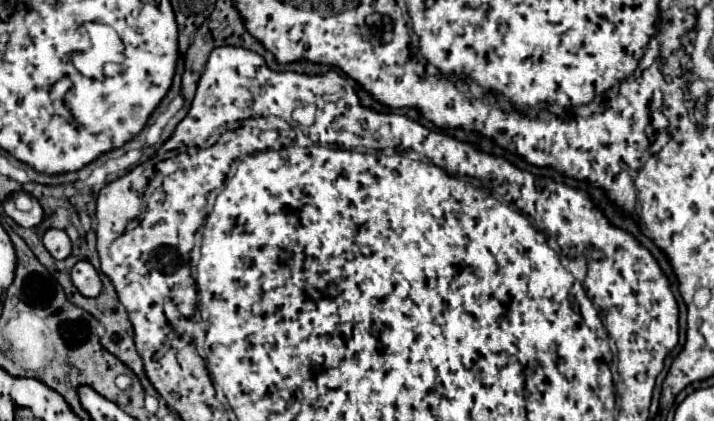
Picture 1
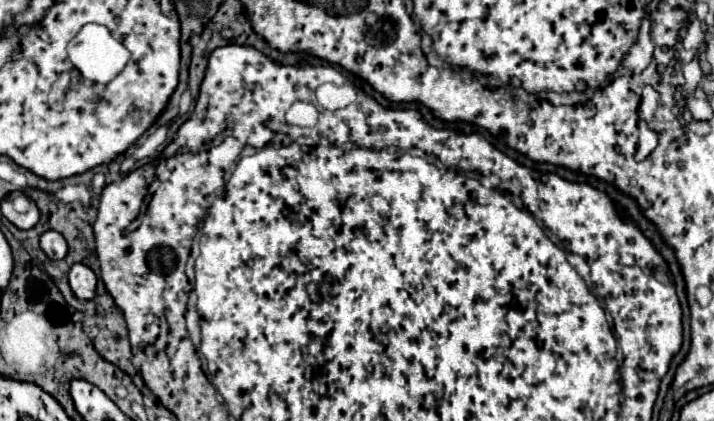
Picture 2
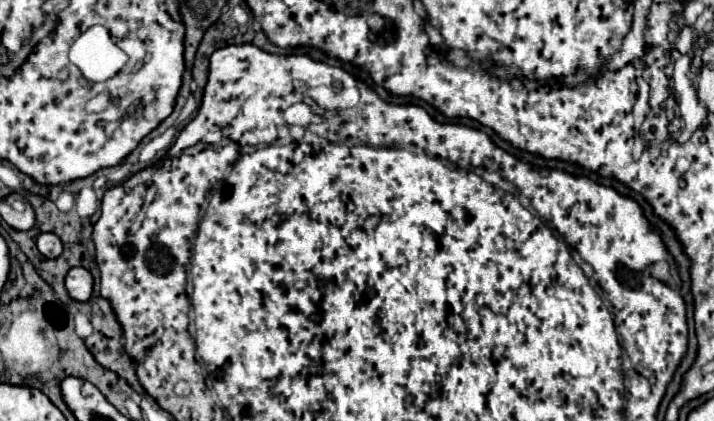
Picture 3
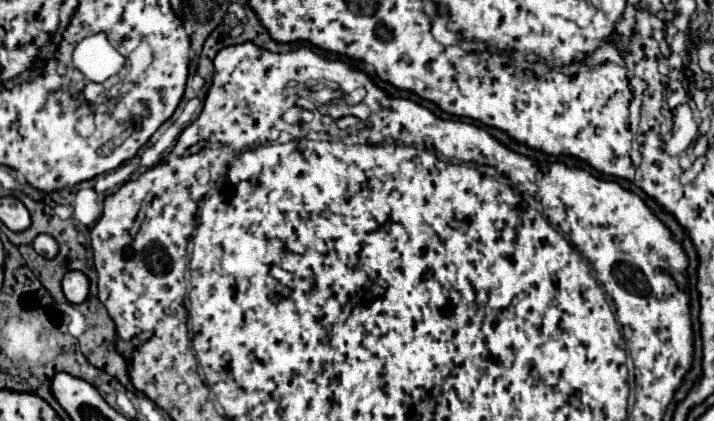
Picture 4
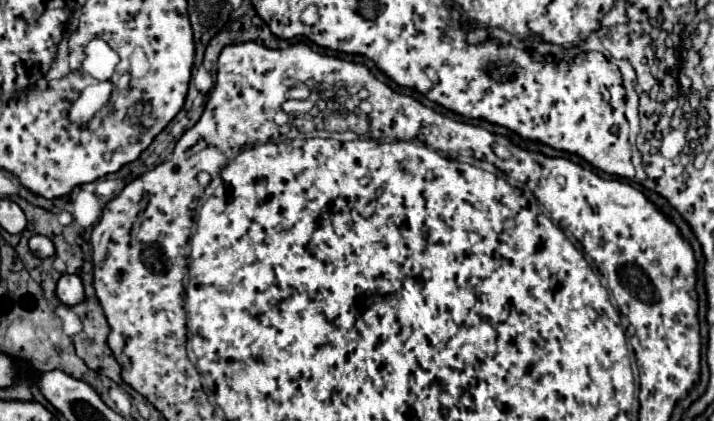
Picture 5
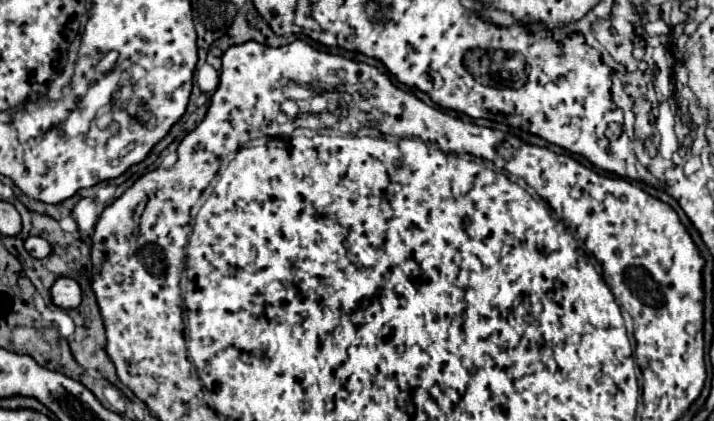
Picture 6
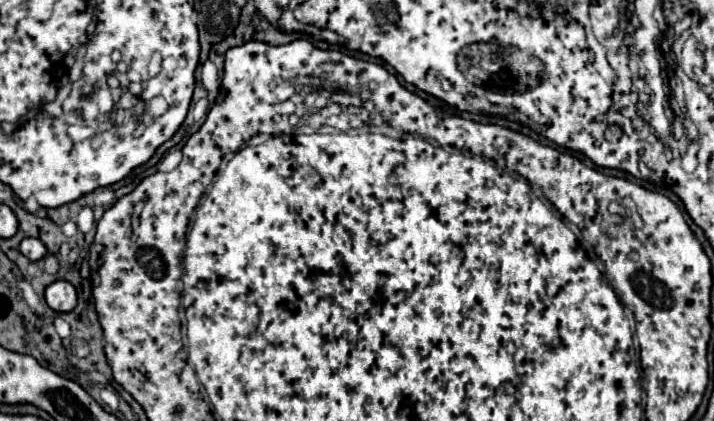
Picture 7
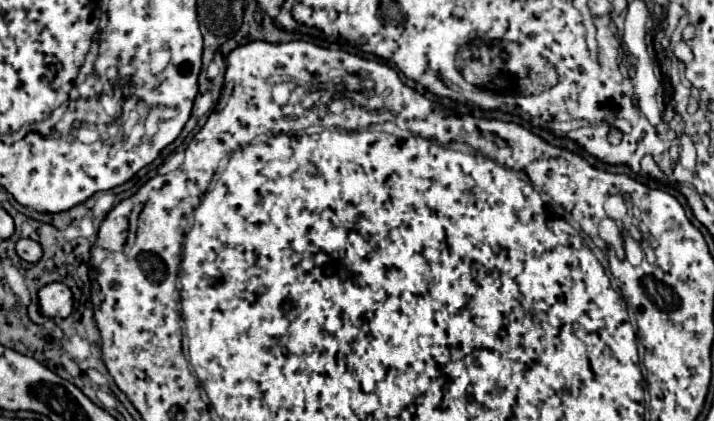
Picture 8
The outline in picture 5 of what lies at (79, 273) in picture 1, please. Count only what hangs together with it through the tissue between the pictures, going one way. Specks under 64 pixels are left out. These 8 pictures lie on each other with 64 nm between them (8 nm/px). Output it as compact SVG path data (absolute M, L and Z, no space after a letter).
M64 274L56 284L56 296L66 306L76 306L84 300L84 286L78 276Z

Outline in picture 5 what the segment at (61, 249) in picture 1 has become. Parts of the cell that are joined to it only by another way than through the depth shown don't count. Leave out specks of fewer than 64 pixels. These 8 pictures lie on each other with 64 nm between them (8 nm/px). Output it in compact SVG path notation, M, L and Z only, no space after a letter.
M32 236L28 246L30 246L30 252L38 258L48 258L48 256L54 254L54 244L46 236Z

